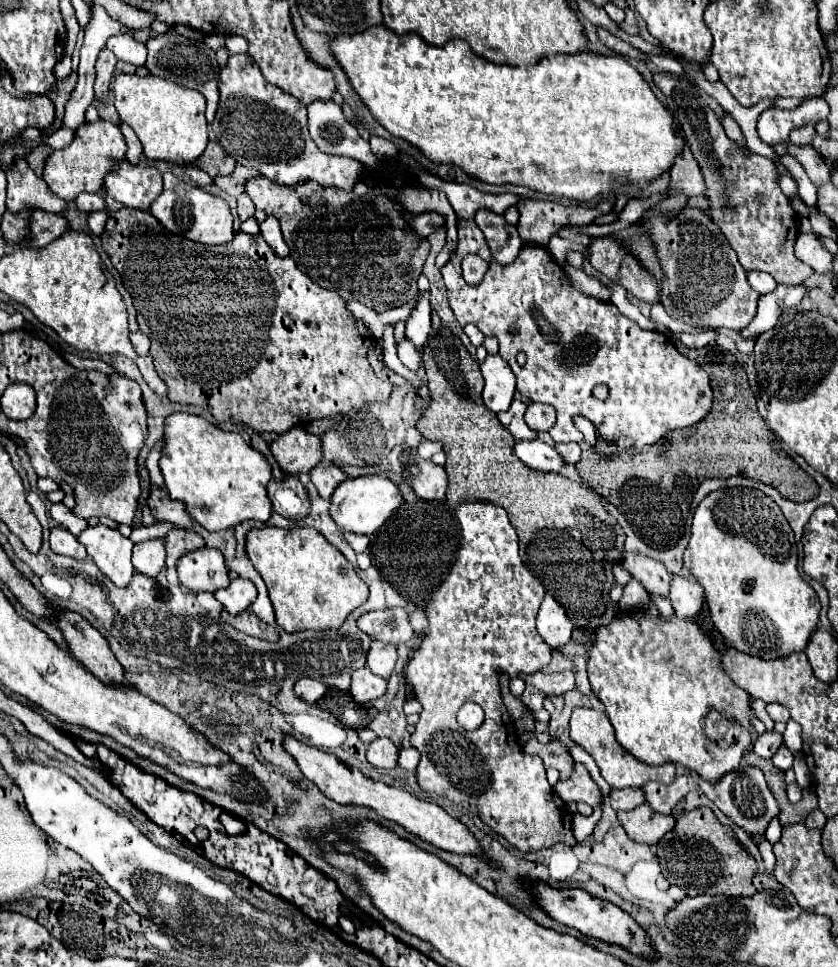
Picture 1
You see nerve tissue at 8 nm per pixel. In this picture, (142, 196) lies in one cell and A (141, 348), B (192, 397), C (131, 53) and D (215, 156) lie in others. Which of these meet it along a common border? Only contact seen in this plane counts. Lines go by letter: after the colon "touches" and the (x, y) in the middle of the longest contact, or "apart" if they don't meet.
A: apart
B: touches (136, 207)
C: apart
D: apart

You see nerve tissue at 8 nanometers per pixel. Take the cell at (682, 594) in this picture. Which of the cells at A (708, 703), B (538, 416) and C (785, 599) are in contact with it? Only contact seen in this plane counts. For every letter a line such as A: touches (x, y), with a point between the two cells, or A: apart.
A: touches (684, 617)
B: apart
C: touches (701, 586)

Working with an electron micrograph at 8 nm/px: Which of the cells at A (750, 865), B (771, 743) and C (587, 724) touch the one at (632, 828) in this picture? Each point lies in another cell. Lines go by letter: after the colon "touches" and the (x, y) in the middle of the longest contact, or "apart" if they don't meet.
A: touches (668, 832)
B: apart
C: apart

